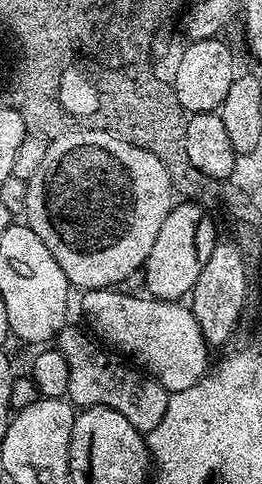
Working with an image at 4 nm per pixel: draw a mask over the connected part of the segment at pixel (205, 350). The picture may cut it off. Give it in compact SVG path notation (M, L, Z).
M122 289L82 291L80 297L82 297L82 311L90 322L89 330L107 348L113 349L119 356L125 357L131 364L137 365L147 375L152 376L164 390L173 393L192 389L192 385L196 385L208 373L208 368L211 366L211 348L189 306L169 299L153 297L141 299L138 295L125 295Z

